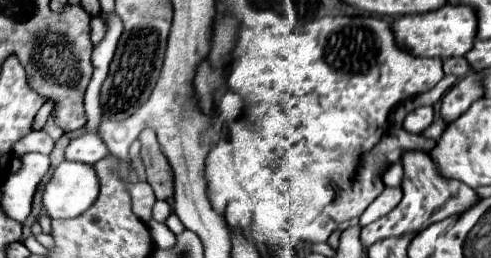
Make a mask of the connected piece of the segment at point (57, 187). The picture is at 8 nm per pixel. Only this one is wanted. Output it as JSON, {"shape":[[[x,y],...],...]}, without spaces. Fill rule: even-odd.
{"shape":[[[63,161],[45,185],[43,205],[51,219],[67,219],[85,213],[97,195],[99,179],[93,165]]]}

